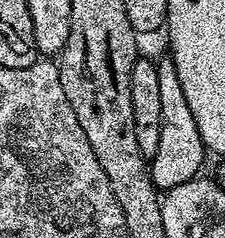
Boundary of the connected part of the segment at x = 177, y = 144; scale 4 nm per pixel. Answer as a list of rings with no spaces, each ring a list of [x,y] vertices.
[[[163,58],[163,61],[160,59],[156,63],[155,69],[161,97],[161,139],[157,145],[157,154],[149,157],[149,167],[156,188],[166,190],[194,180],[202,173],[199,171],[203,168],[205,149],[201,134],[197,130],[197,121],[189,110],[189,102],[185,102],[181,78],[177,78],[177,66],[173,66],[170,58]]]

